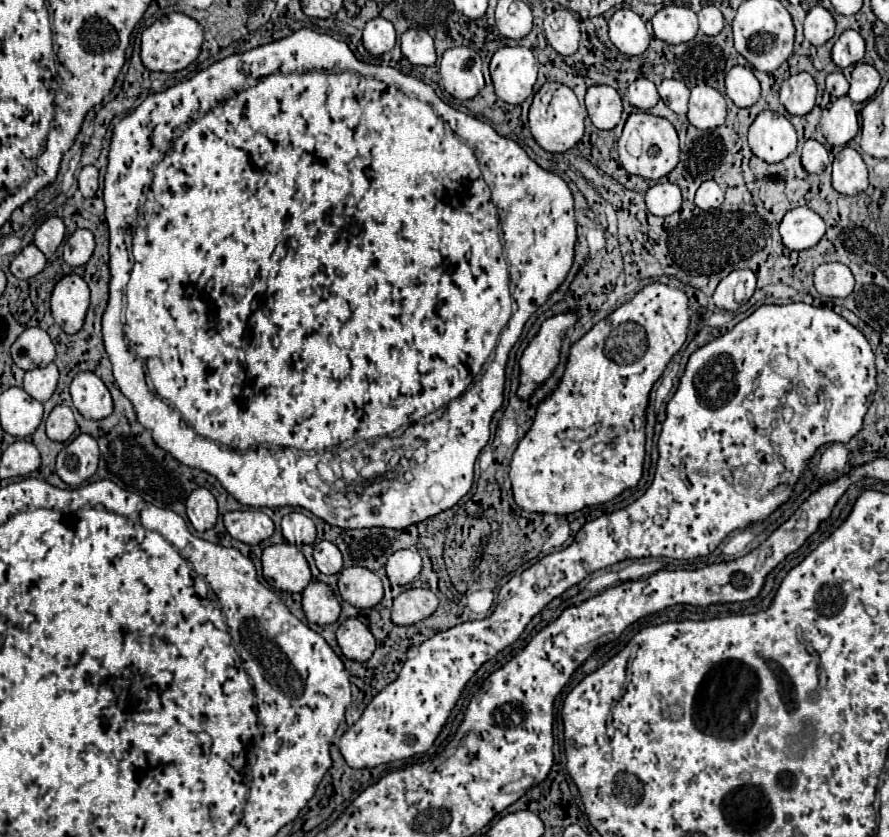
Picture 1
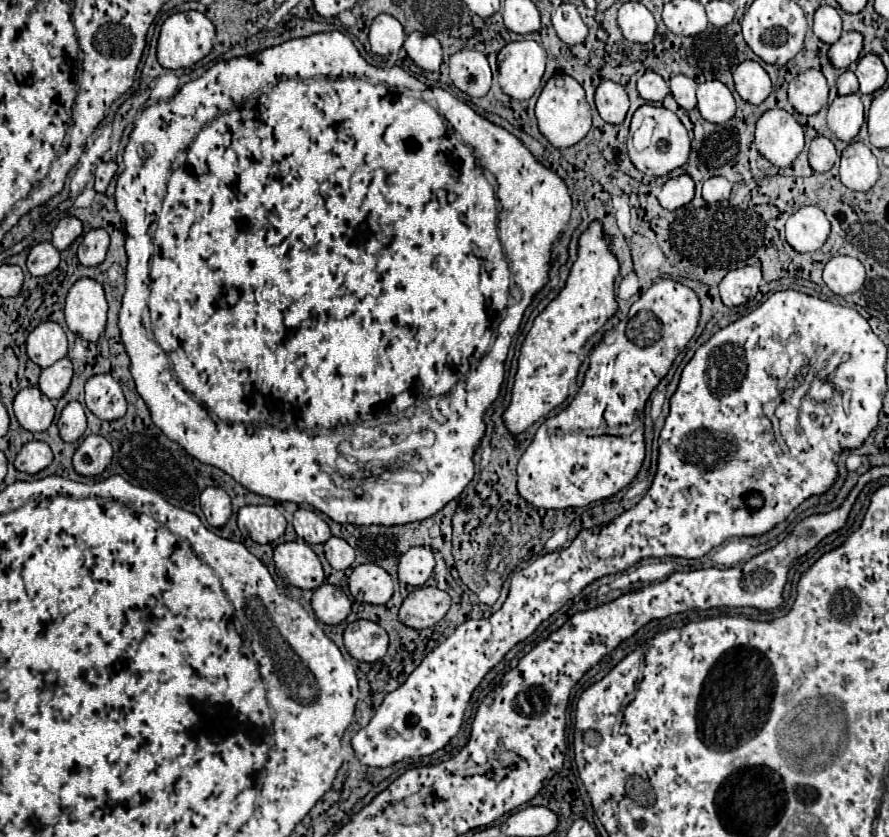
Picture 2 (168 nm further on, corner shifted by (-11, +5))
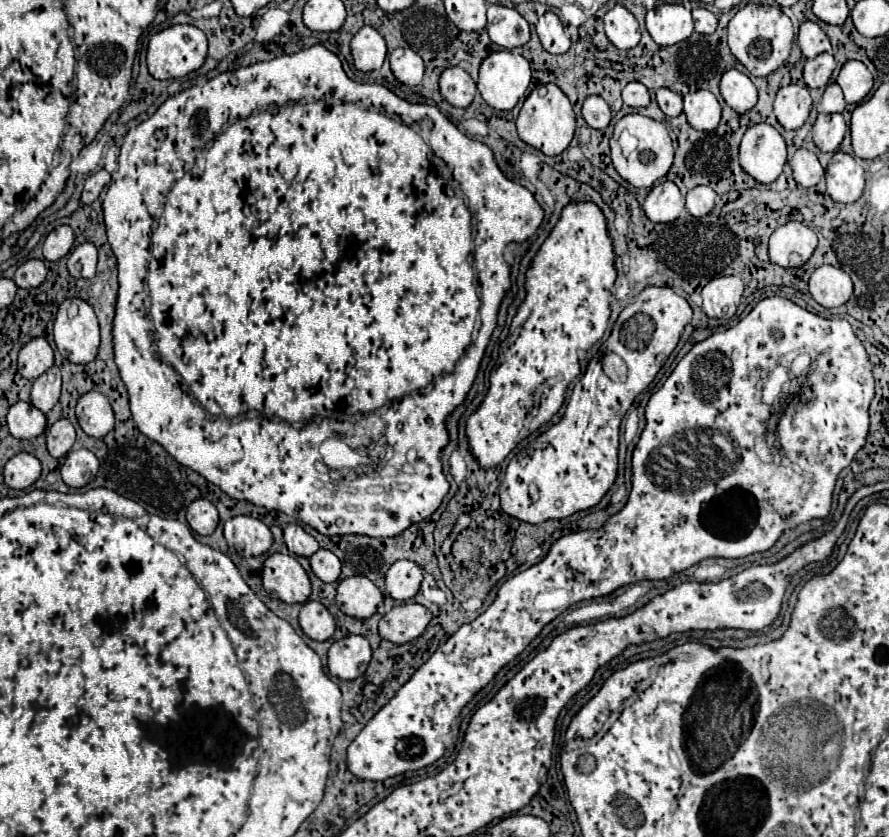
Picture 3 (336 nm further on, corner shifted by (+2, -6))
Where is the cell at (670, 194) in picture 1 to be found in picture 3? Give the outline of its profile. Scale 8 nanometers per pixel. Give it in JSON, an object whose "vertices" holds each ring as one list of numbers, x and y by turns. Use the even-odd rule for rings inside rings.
{"vertices":[[672,181,656,183,644,201,646,217,654,223,670,223,682,213,682,209,684,199,680,195,680,189]]}

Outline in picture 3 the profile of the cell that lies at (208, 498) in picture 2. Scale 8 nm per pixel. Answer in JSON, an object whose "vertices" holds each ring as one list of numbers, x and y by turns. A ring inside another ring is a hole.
{"vertices":[[196,499,188,505,186,521,198,535,212,535,218,527,218,511,208,499]]}

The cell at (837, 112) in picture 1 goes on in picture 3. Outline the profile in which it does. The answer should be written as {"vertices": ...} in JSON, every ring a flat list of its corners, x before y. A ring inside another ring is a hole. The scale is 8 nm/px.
{"vertices":[[820,113,814,123,814,143,820,151,834,153,840,147,846,131,848,127,840,113]]}

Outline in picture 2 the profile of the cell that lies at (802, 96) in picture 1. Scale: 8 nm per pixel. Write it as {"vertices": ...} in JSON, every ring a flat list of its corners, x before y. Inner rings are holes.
{"vertices":[[805,70,789,84,789,100,799,114,817,114,827,104,829,86,819,70]]}

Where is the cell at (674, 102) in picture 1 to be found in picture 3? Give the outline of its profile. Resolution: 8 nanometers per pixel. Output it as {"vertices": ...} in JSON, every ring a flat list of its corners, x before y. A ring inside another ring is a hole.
{"vertices":[[658,89,656,101,666,117,678,117,682,113,682,97,670,89]]}

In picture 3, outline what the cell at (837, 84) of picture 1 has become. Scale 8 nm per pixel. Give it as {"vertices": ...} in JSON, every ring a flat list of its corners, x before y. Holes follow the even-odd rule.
{"vertices":[[830,83,822,95,822,101,818,105,818,111,822,113,842,113,846,107,846,101,844,101,844,95,842,95,842,89,838,83]]}

